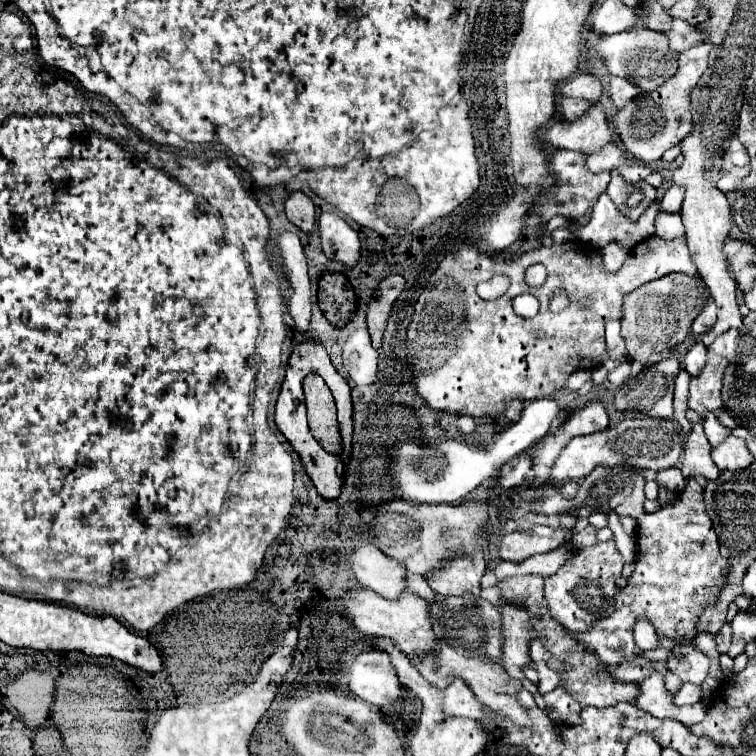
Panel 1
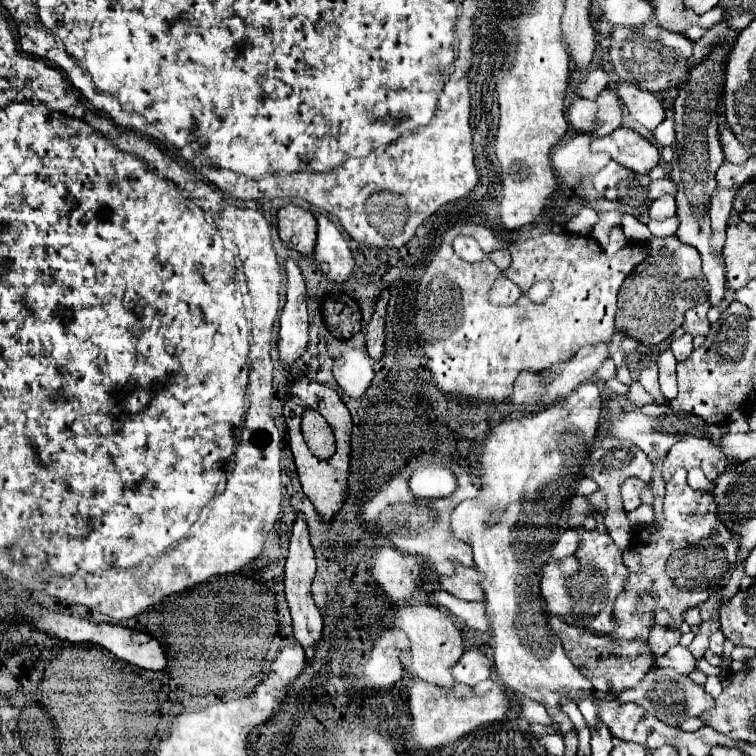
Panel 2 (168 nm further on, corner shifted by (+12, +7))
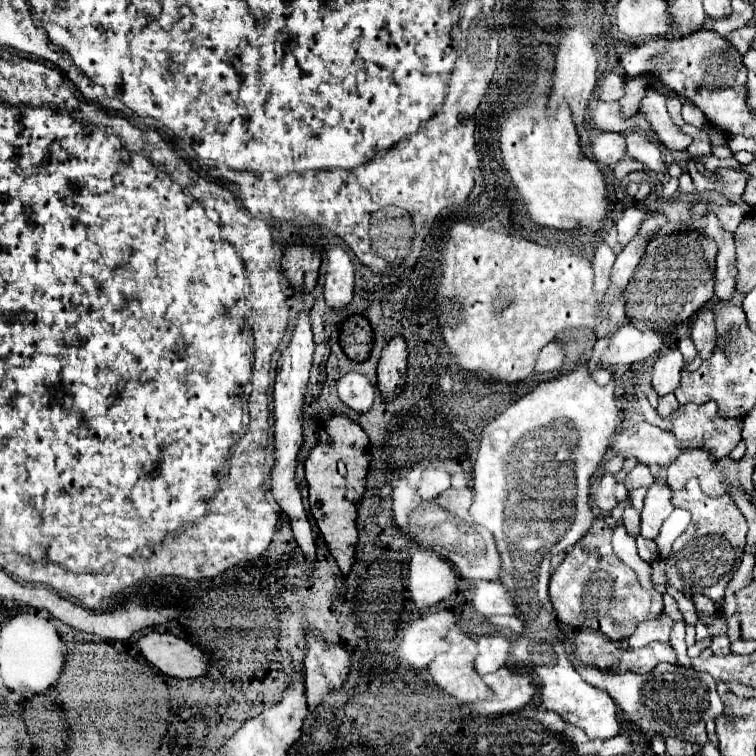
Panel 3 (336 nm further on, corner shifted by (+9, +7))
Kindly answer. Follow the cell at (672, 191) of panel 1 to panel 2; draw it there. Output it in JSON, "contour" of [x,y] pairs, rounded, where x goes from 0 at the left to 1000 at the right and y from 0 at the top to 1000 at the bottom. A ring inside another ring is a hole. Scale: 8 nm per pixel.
{"contour":[[[878,257],[876,262],[870,262],[862,272],[860,272],[860,288],[884,288],[894,283],[894,270],[892,270],[892,259],[889,257]]]}

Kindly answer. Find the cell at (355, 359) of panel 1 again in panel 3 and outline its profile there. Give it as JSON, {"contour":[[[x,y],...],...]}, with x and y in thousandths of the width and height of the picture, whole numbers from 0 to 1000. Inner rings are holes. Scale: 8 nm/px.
{"contour":[[[462,492],[446,505],[448,529],[467,545],[488,545],[493,537],[493,511],[485,497],[475,492]]]}

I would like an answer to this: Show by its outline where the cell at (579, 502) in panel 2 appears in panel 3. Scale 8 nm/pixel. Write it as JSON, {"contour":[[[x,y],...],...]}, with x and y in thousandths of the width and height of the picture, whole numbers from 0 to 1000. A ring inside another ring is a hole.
{"contour":[[[800,627],[800,632],[792,638],[790,648],[782,656],[782,669],[792,672],[795,677],[808,677],[813,672],[813,667],[816,667],[813,643],[816,640],[806,640],[806,627]]]}

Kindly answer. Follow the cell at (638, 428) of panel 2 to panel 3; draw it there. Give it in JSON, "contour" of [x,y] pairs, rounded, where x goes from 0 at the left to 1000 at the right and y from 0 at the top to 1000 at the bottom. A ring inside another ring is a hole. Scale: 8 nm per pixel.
{"contour":[[[940,529],[935,534],[927,534],[927,537],[919,537],[919,534],[909,534],[909,537],[901,537],[901,542],[888,550],[888,553],[880,553],[882,558],[890,561],[890,574],[896,577],[896,582],[901,587],[906,587],[909,593],[917,590],[927,590],[933,585],[933,595],[946,595],[946,601],[951,606],[959,606],[964,603],[964,598],[980,585],[980,566],[983,566],[983,556],[980,553],[954,553],[951,550],[951,542],[948,542],[948,534]]]}

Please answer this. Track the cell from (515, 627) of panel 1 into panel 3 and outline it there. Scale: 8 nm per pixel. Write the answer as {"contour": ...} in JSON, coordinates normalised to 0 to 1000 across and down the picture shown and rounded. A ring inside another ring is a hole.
{"contour":[[[705,516],[689,529],[684,529],[676,540],[671,540],[649,561],[644,561],[626,619],[626,688],[652,704],[665,743],[663,770],[671,775],[676,791],[684,799],[687,815],[694,823],[694,836],[679,849],[676,876],[708,894],[708,899],[713,902],[713,923],[724,939],[742,944],[747,955],[766,960],[769,966],[774,966],[779,976],[795,979],[811,976],[821,966],[816,934],[808,926],[808,921],[803,921],[803,915],[776,905],[758,884],[758,878],[750,873],[750,865],[745,862],[745,849],[739,849],[737,820],[729,810],[718,804],[718,796],[726,791],[724,772],[729,738],[739,730],[753,728],[782,698],[784,680],[779,672],[779,635],[787,627],[792,611],[798,608],[813,569],[816,542],[811,532],[806,534],[806,542],[795,534],[795,548],[790,550],[784,548],[784,542],[708,542]]]}

